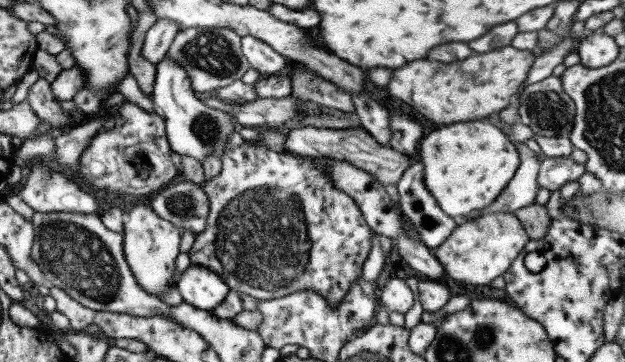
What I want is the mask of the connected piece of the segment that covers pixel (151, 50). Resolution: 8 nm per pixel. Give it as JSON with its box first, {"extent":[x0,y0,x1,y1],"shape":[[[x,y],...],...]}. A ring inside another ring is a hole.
{"extent":[142,18,179,65],"shape":[[[158,18],[142,39],[142,57],[154,65],[158,64],[165,57],[171,41],[179,33],[179,27],[176,20]]]}

